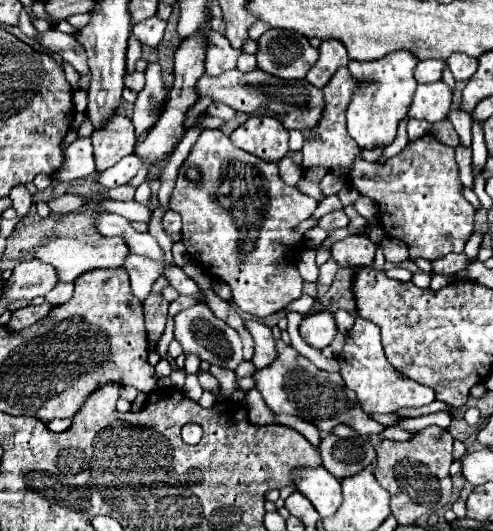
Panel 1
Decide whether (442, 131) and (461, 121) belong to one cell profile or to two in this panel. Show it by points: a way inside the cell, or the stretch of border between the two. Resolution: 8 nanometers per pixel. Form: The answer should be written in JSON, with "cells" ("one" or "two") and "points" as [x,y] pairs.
{"cells":"two","points":[[450,119],[452,124],[454,125],[454,128],[456,129],[456,132],[458,133],[458,136],[460,137],[460,145]]}

